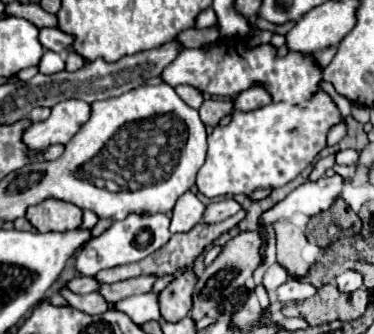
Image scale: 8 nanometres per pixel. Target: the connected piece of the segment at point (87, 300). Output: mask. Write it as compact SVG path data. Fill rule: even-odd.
M62 287L58 293L68 301L69 305L89 315L98 315L98 313L104 313L108 309L108 301L100 293L78 295L72 293L68 287Z

